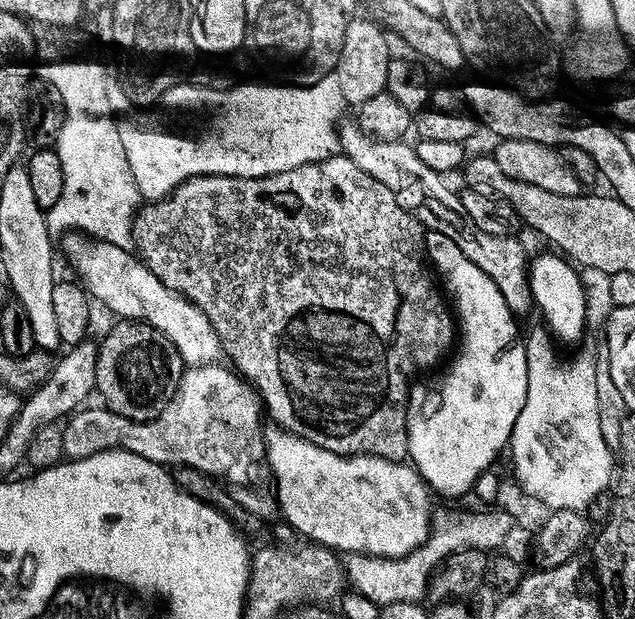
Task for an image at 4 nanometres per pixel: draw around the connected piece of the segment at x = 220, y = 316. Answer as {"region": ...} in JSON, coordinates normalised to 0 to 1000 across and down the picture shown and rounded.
{"region":[[[526,249],[499,265],[477,265],[463,275],[444,275],[424,284],[299,286],[277,299],[258,321],[228,328],[219,338],[211,363],[211,401],[228,430],[263,465],[291,478],[324,507],[346,546],[351,567],[365,580],[364,593],[395,617],[439,690],[526,733],[578,733],[635,745],[643,737],[643,619],[654,601],[680,595],[699,574],[704,577],[706,561],[715,556],[715,511],[680,454],[683,439],[671,418],[669,363],[655,357],[641,339],[622,323],[608,299],[567,275],[546,252]]]}

